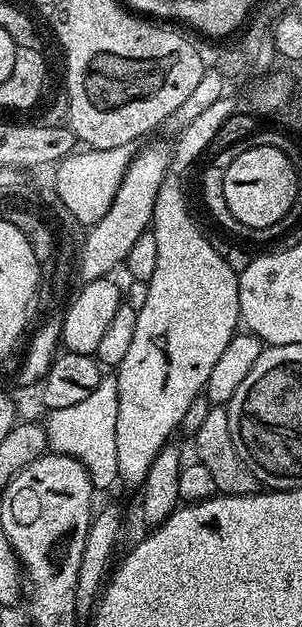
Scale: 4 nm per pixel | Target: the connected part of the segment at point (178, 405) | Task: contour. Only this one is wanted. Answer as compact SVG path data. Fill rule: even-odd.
M167 173L166 178L160 184L160 192L156 196L154 205L154 221L152 223L152 232L156 236L156 272L148 282L148 300L144 300L144 308L140 308L136 316L136 332L132 335L132 345L128 347L128 353L125 354L124 360L116 368L116 377L118 379L118 415L116 416L116 460L118 461L118 477L124 483L134 482L141 484L148 476L148 468L152 468L152 460L171 441L170 438L181 427L185 413L192 405L198 394L203 393L206 389L208 376L212 376L212 367L215 366L216 360L228 348L228 344L234 339L236 331L240 326L240 300L238 299L238 275L234 274L232 268L228 266L219 254L219 247L209 242L202 235L202 230L198 227L196 219L190 215L190 206L186 203L186 194L182 191L181 173Z

